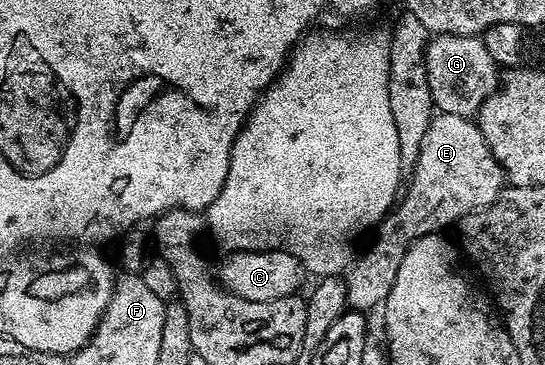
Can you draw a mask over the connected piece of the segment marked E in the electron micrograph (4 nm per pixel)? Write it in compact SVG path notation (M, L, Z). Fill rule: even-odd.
M456 114L433 115L410 172L412 177L409 180L407 177L398 203L379 221L380 233L376 241L361 260L359 257L351 265L347 273L349 309L369 310L375 304L376 307L383 305L394 286L398 266L402 266L402 258L415 240L443 233L443 228L451 224L453 227L477 208L489 208L506 187L504 167L494 158L490 146L486 146L479 123Z

